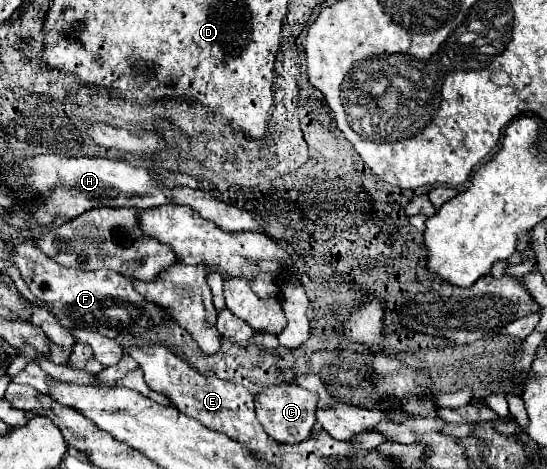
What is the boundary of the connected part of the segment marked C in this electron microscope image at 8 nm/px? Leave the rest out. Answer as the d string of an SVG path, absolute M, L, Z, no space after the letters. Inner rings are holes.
M274 384L266 386L258 396L256 396L256 418L266 430L270 438L276 442L284 444L298 444L304 438L310 436L312 426L314 426L314 412L318 404L318 396L314 392L308 392L300 388L298 384Z

